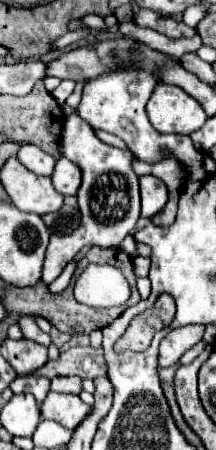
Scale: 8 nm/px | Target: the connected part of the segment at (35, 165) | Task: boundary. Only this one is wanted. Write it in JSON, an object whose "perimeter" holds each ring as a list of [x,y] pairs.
{"perimeter":[[[25,144],[19,148],[17,152],[17,160],[27,168],[31,170],[33,174],[39,174],[39,176],[51,176],[53,172],[53,166],[55,166],[55,158],[49,156],[47,152],[43,152],[41,148],[33,146],[33,144]]]}

